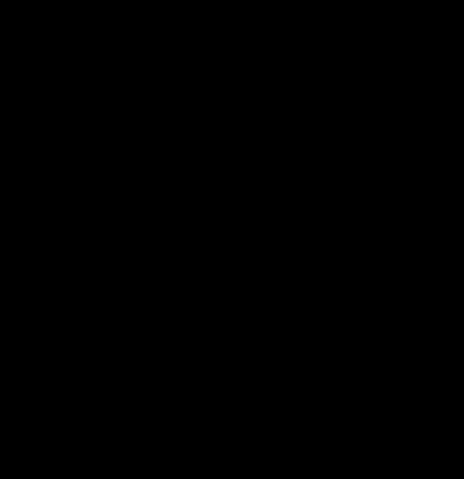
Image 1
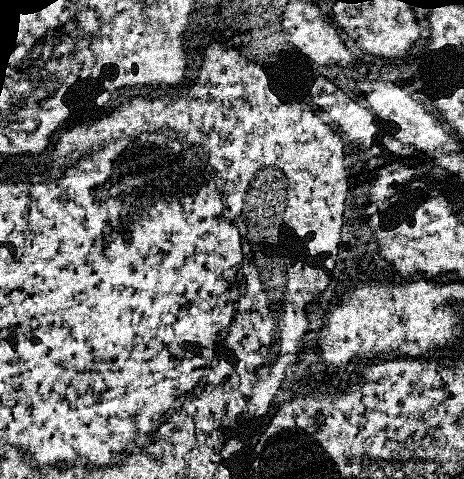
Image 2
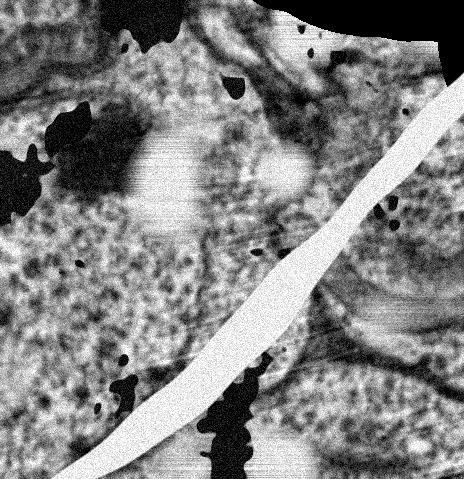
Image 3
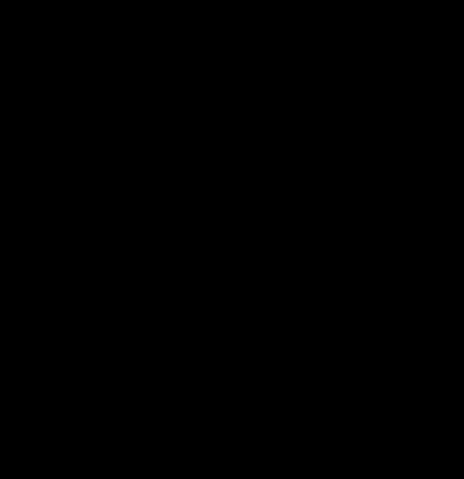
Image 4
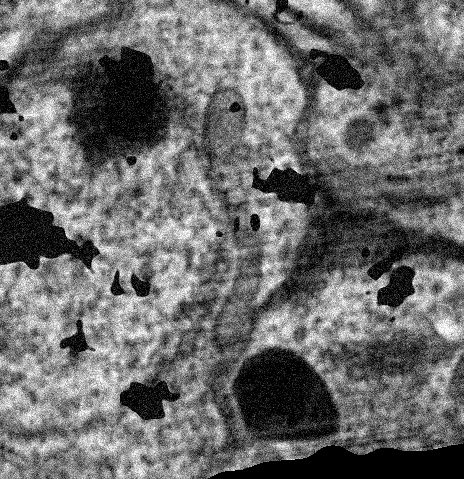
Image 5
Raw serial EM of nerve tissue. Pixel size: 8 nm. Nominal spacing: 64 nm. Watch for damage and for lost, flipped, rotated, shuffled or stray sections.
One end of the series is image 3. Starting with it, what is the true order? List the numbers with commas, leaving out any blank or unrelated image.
3, 5, 2

